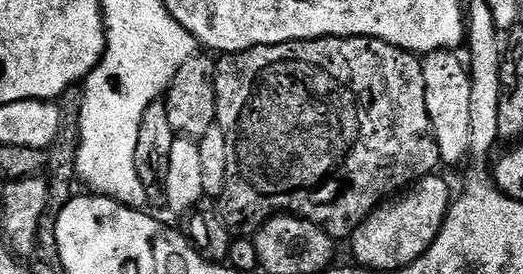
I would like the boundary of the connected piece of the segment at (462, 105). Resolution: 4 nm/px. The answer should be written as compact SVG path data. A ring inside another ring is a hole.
M437 50L424 55L425 95L427 112L431 116L433 135L439 144L439 156L447 167L461 162L471 154L471 84L473 79L466 63L457 59L456 53Z

